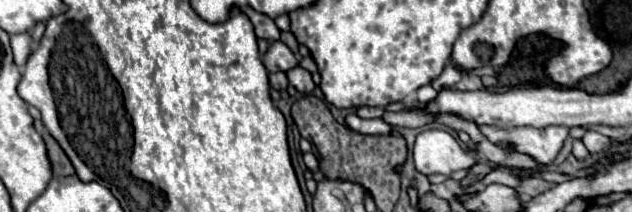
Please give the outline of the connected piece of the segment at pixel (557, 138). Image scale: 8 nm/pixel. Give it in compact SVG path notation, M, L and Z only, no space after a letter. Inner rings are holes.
M481 125L479 131L501 147L513 147L515 151L529 153L543 165L551 165L557 153L563 147L563 141L569 135L567 127L515 127L515 129L497 129L489 125Z

